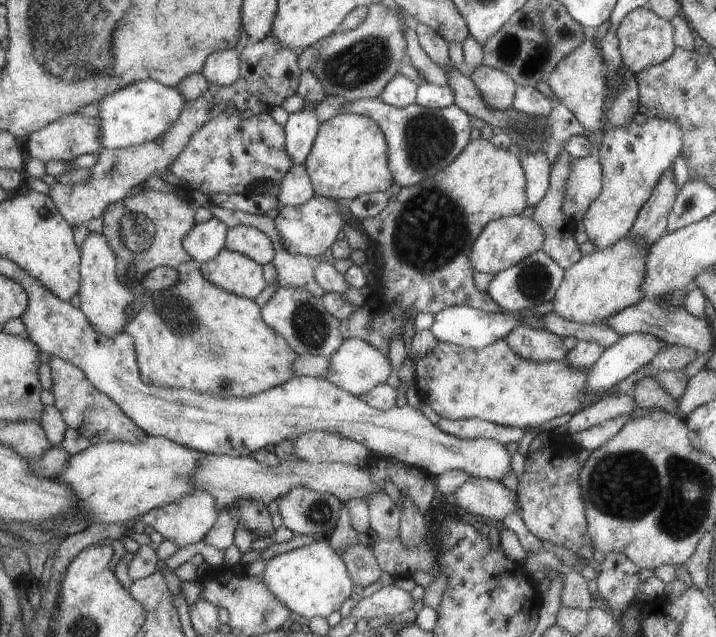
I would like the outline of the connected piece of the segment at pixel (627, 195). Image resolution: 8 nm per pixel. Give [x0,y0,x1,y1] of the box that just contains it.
[582,118,683,250]

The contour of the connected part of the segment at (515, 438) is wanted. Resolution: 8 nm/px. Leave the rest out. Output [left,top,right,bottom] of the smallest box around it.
[436,418,525,444]

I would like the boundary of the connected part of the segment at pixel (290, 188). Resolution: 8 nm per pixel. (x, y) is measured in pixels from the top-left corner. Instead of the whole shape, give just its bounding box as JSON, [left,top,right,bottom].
[276,164,314,206]

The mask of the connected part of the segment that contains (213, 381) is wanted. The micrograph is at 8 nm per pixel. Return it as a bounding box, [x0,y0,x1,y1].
[124,260,299,398]

